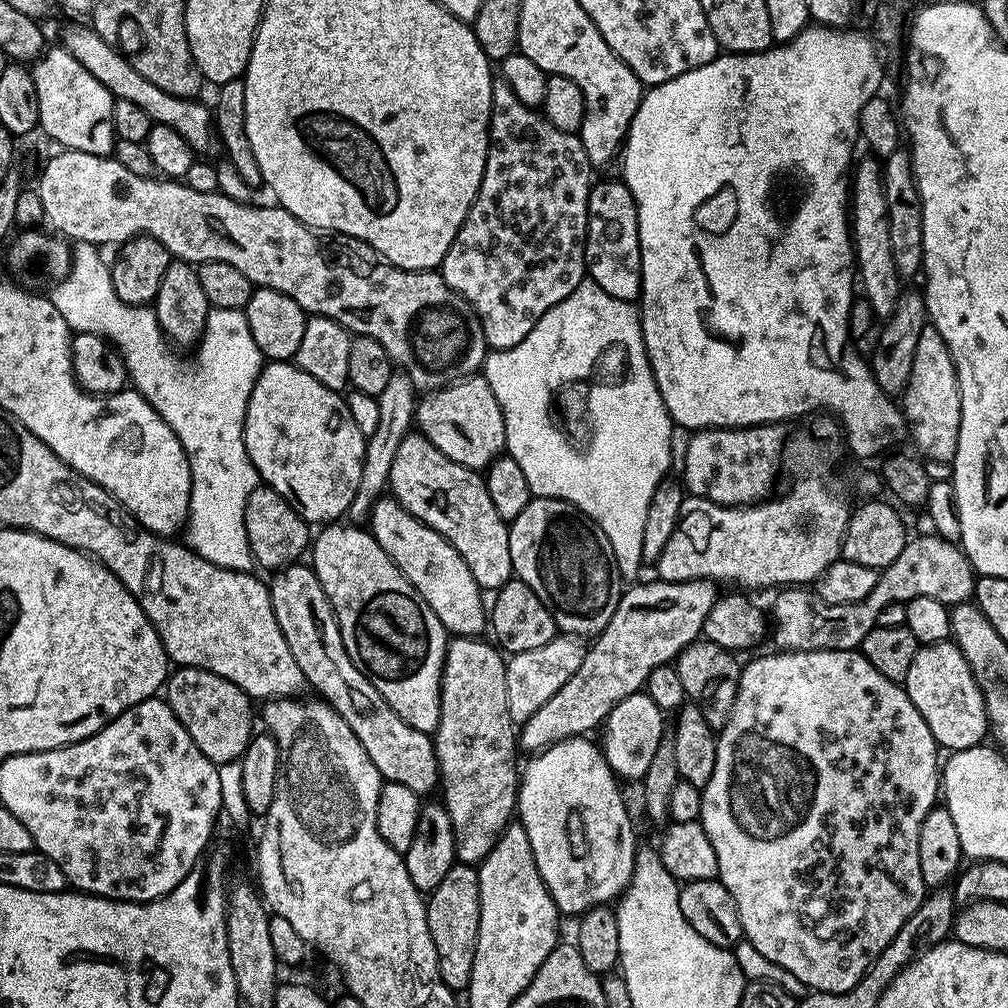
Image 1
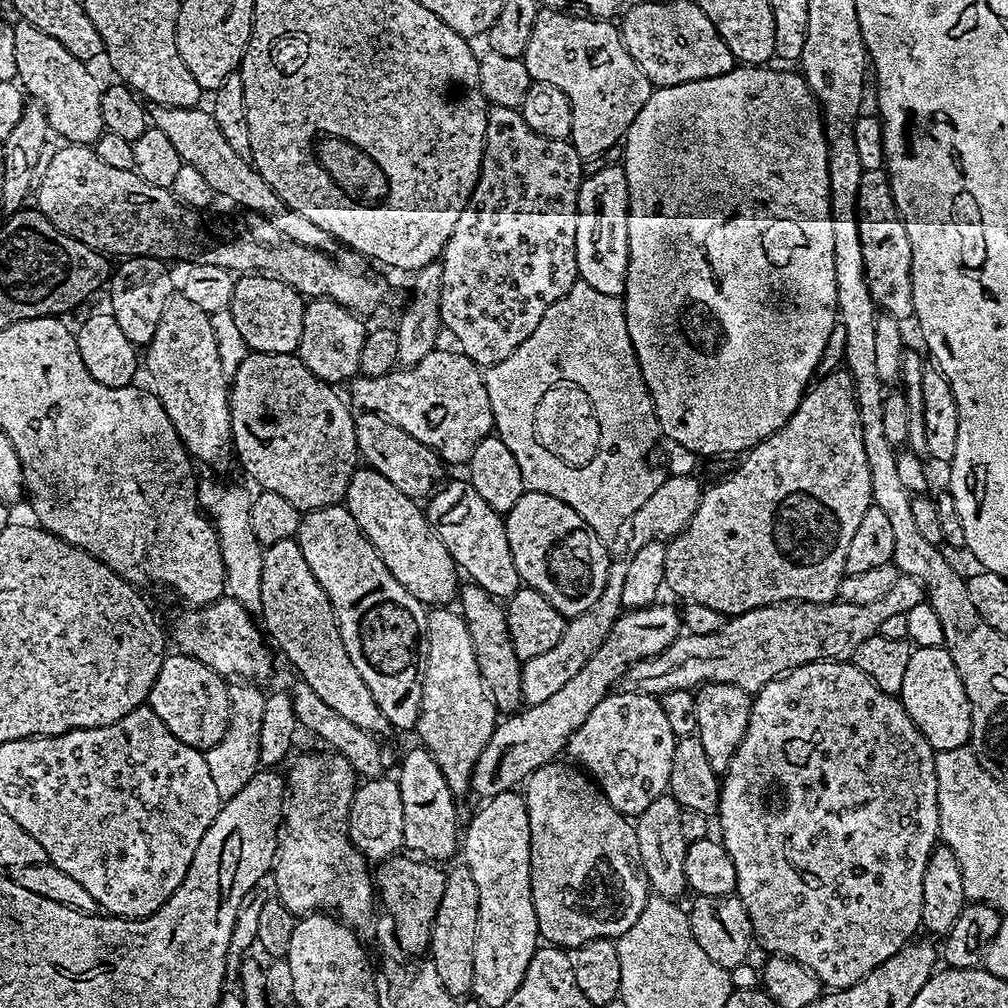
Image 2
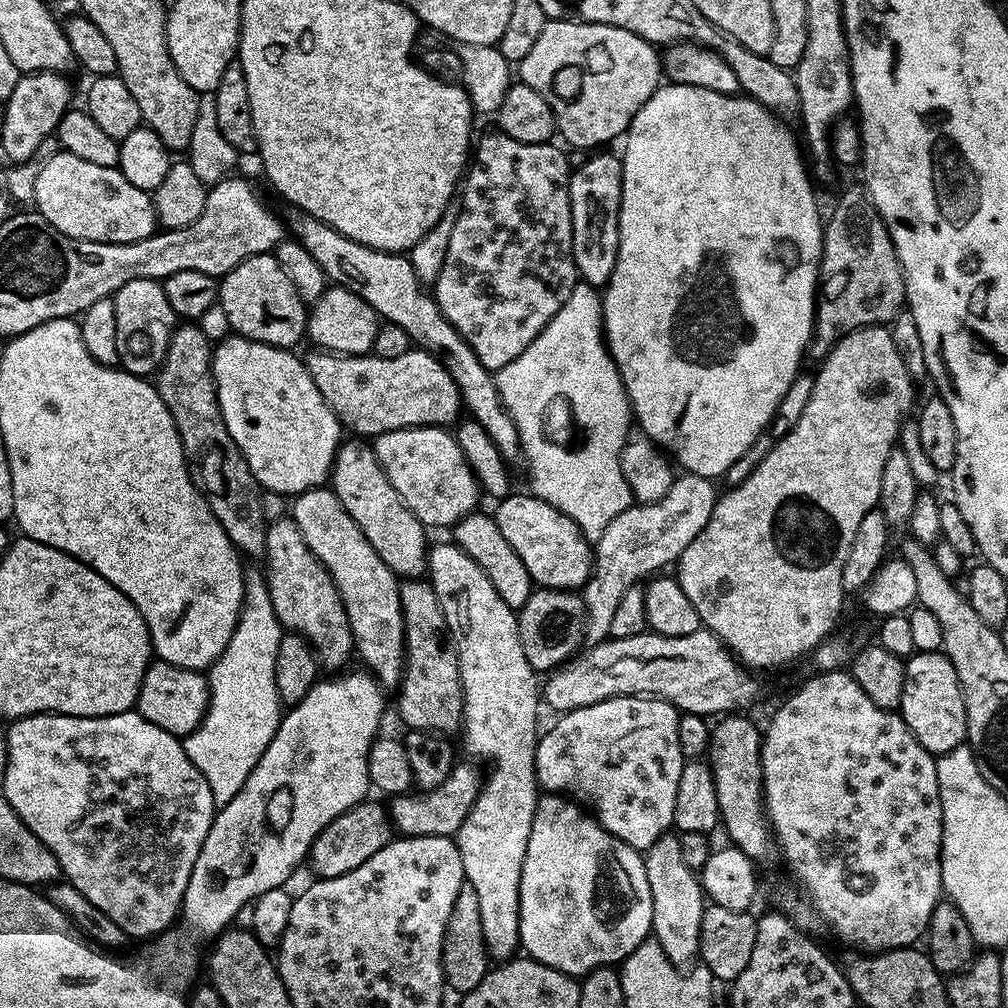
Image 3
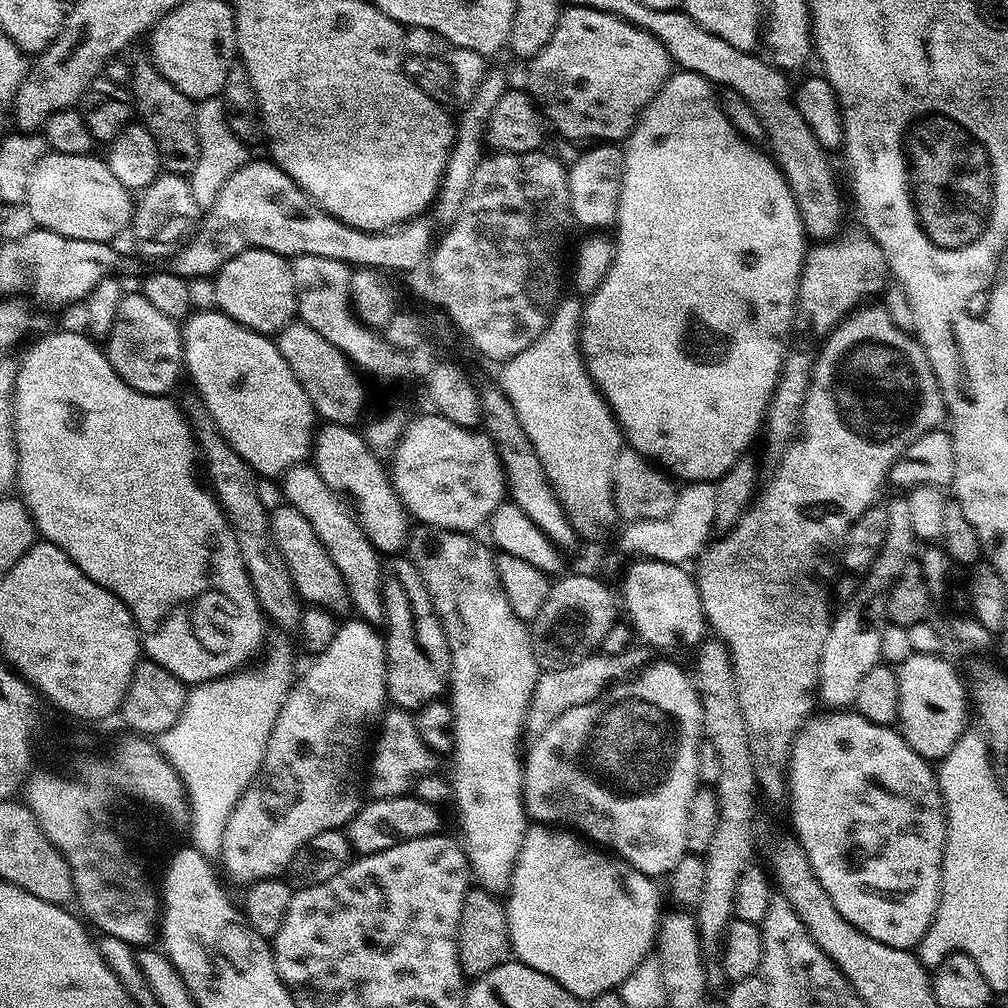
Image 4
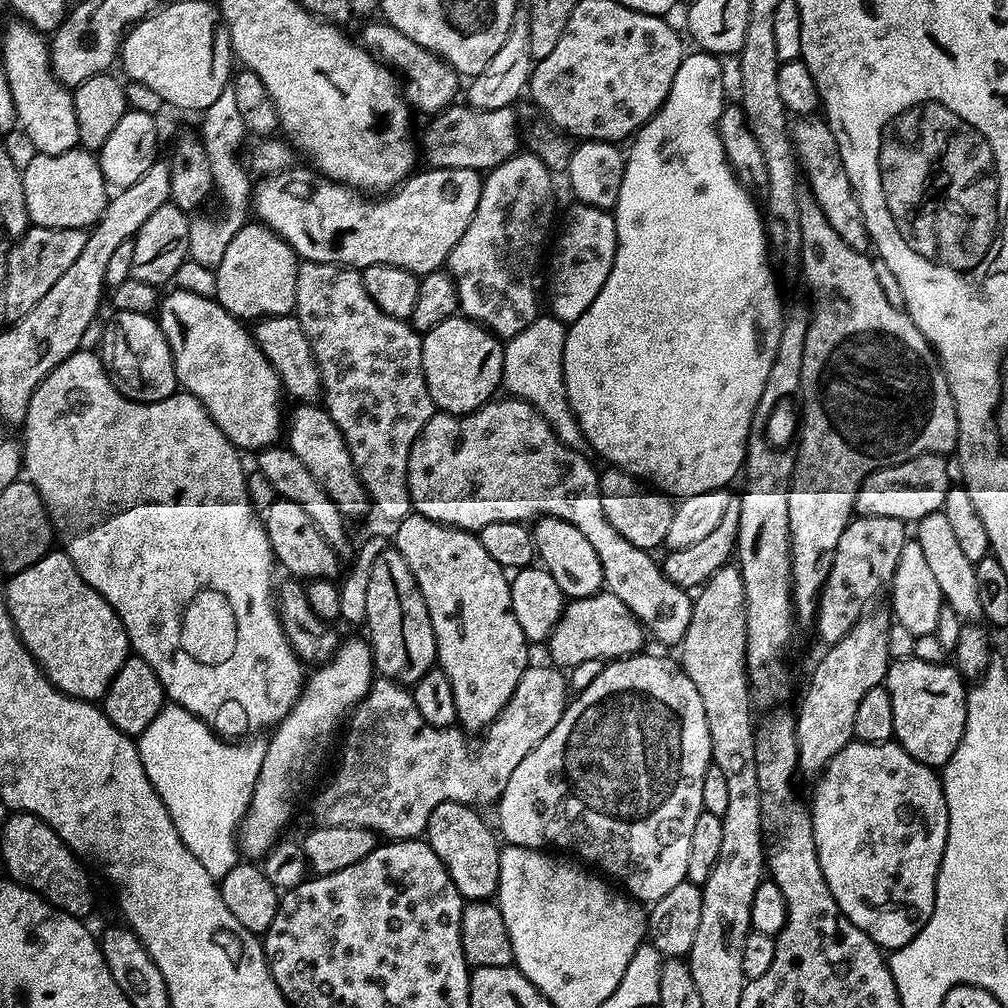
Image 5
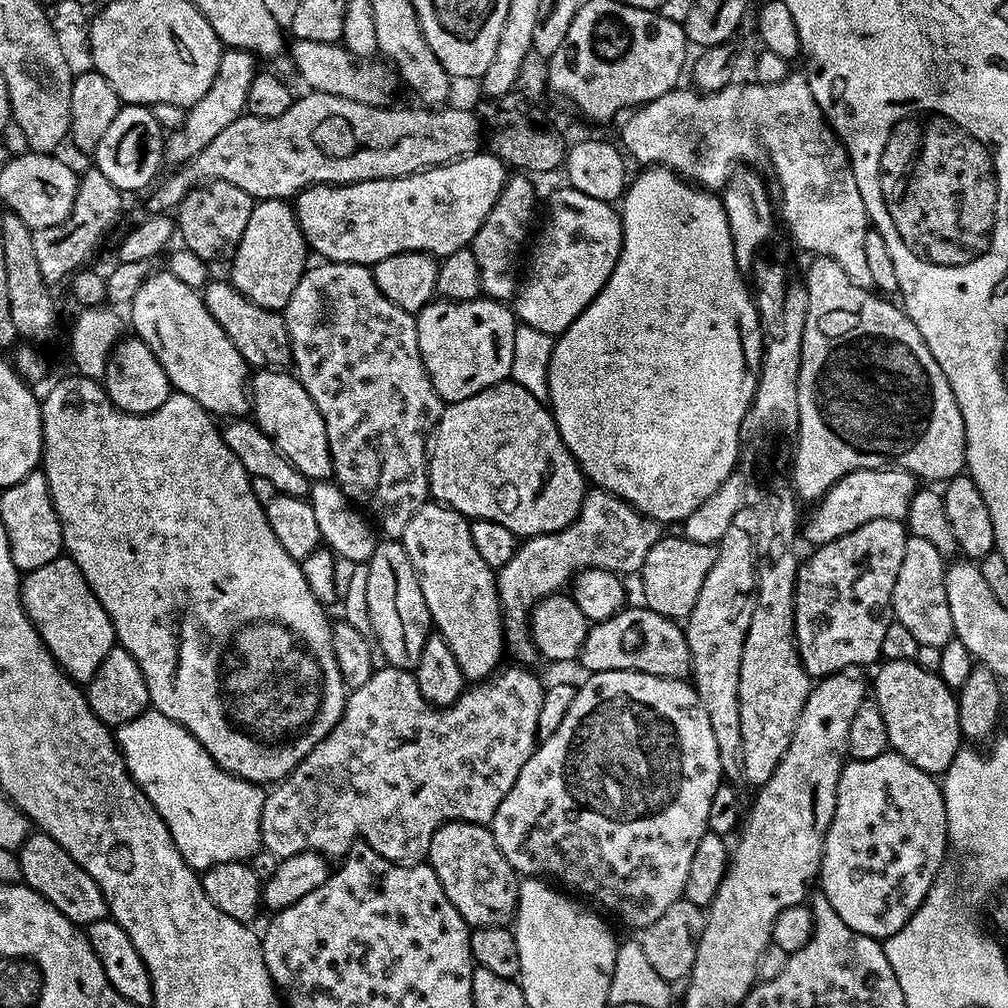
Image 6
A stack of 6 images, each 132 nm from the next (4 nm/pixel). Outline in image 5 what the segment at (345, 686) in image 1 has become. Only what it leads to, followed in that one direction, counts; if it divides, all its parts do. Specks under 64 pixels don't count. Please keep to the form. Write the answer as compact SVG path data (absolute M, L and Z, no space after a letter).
M277 498L262 513L262 523L272 547L275 563L279 567L281 564L288 571L285 573L289 577L299 578L304 582L310 580L335 581L341 575L341 557L337 556L336 551L330 546L330 542L326 542L326 538L322 538L318 526L314 526L314 521L306 514L306 510L302 510L302 506Z

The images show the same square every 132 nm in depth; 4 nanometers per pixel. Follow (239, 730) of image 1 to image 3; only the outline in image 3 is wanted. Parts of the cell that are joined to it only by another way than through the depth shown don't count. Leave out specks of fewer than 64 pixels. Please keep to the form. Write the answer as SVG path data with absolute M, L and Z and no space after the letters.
M157 659L149 664L144 675L138 711L141 716L154 722L154 726L162 726L162 730L183 738L203 722L204 715L208 713L208 694L208 678L203 671L174 666L170 662Z

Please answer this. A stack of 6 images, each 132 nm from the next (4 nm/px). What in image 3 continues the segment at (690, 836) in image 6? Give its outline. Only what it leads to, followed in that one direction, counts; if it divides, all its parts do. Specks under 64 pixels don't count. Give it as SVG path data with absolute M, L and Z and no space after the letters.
M615 696L609 700L598 702L594 706L579 708L573 712L565 712L559 717L560 720L548 733L541 735L536 742L536 783L545 793L564 794L575 798L577 801L589 800L596 809L594 815L607 832L622 838L631 848L646 850L658 837L665 835L673 825L674 802L677 801L678 779L684 769L686 758L681 754L681 743L678 742L678 724L680 722L679 709L671 703L659 698L648 699L642 696Z

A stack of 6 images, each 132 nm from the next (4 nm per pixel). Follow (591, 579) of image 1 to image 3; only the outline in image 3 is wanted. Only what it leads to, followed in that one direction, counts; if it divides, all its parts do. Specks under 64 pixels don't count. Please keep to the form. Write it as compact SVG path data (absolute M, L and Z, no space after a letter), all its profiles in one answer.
M509 494L499 501L494 511L494 519L498 530L502 530L502 538L514 546L518 558L526 562L526 570L530 570L533 581L541 588L563 588L580 590L592 575L594 548L584 537L580 527L566 514L562 514L554 506L540 500L534 494L516 496Z

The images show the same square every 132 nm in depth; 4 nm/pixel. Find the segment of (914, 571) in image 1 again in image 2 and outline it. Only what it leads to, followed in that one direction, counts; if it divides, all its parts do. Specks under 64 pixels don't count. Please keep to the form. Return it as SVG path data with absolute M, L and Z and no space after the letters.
M905 574L897 575L896 581L878 602L866 602L866 606L857 604L845 604L833 602L830 604L811 604L809 600L783 600L781 604L767 604L761 608L755 608L744 612L741 616L733 616L725 623L719 632L714 634L681 634L676 641L662 654L658 654L649 660L640 660L628 669L622 681L623 687L630 692L647 692L659 694L678 690L679 688L691 688L693 690L702 684L708 684L712 680L733 684L749 694L760 691L764 685L769 684L777 676L783 676L785 672L803 664L813 664L815 660L839 660L847 661L866 642L866 638L877 635L882 621L894 614L902 614L914 610L914 606L925 603L926 593L923 584L915 576Z

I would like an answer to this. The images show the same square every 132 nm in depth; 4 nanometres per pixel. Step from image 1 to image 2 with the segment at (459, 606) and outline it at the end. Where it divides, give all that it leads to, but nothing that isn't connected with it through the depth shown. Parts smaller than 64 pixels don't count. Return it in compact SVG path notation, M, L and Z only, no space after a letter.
M357 467L348 483L343 503L366 538L376 547L382 562L386 562L390 574L394 574L394 578L414 594L414 598L426 606L448 606L457 599L458 569L450 550L446 550L442 538L428 521L425 509L402 494L390 478L382 478L378 470L370 467Z

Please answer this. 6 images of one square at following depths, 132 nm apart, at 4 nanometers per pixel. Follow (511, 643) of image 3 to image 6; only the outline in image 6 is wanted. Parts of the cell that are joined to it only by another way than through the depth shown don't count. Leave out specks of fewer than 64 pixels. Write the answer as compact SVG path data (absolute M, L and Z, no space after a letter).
M435 502L423 504L414 514L414 518L410 518L410 522L406 522L402 543L406 554L410 558L410 566L414 566L414 574L418 578L418 586L422 586L422 598L426 598L426 606L428 607L428 613L432 615L435 631L444 639L446 646L450 646L454 658L458 658L458 666L462 666L462 674L465 681L479 682L488 679L501 667L500 655L505 655L506 652L504 622L500 615L500 595L496 593L496 572L490 566L486 566L486 562L482 562L478 550L474 550L474 538L470 538L470 521L468 517L460 512L455 512L453 508L447 508L445 504L437 504Z

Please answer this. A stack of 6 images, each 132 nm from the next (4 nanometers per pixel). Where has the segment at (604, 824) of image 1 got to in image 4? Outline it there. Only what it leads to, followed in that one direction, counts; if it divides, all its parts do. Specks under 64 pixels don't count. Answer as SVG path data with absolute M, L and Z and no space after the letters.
M533 823L526 830L526 834L522 838L522 850L518 850L518 858L512 871L510 895L507 897L509 900L506 900L508 938L511 951L519 963L530 966L534 970L538 970L542 974L554 978L554 982L561 984L571 996L575 996L581 1002L590 1002L595 996L600 996L603 992L611 992L619 989L620 985L624 983L624 979L642 961L649 959L650 953L653 951L656 930L662 919L662 911L660 912L660 892L656 889L656 884L657 881L653 877L642 874L637 868L630 866L624 860L620 859L619 856L601 850L595 843L581 838L575 831L565 830L560 826Z

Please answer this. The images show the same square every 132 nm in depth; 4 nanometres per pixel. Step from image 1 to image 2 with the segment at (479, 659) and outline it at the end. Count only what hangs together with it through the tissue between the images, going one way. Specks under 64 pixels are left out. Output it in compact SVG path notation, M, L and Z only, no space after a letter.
M436 606L428 613L428 664L424 667L422 706L414 732L438 762L438 770L442 770L453 794L464 798L473 787L478 758L496 730L498 709L484 684L468 623L459 611L452 610Z

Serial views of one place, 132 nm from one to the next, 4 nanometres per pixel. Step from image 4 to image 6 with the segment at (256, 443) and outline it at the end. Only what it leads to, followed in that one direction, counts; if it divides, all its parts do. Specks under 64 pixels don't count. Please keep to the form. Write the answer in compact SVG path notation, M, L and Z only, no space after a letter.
M166 270L153 271L130 305L135 335L158 358L175 391L198 402L213 417L244 418L250 412L250 366L238 354L238 346L226 338L226 330L214 322L197 289L178 282Z

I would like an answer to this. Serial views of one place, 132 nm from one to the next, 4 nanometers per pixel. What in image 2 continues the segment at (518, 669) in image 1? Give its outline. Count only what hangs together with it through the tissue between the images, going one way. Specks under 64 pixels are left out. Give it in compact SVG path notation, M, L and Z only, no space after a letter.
M609 571L606 590L602 590L602 598L598 598L598 602L594 602L590 611L585 612L583 616L571 617L564 625L562 638L558 638L558 642L554 642L554 646L550 646L550 650L521 663L520 699L525 705L546 702L546 698L558 694L558 690L562 690L562 686L566 686L566 682L570 682L570 678L574 678L578 674L578 670L582 670L582 666L586 666L586 662L594 654L594 650L598 650L598 646L602 646L602 642L610 634L614 622L622 611L623 578L623 571Z

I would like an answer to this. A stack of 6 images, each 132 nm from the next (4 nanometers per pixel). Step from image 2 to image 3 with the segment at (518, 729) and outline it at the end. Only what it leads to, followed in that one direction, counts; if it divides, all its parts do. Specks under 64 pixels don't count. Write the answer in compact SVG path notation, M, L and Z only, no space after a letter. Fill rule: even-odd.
M457 763L451 774L442 782L442 786L427 791L416 790L411 794L393 795L386 811L392 827L401 837L406 836L450 836L462 826L466 814L476 800L478 780L476 772L468 764ZM413 795L413 796L412 796Z

